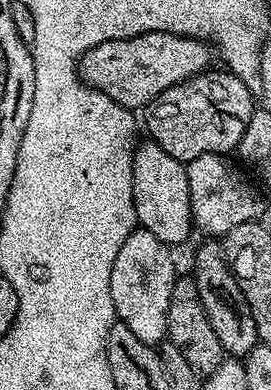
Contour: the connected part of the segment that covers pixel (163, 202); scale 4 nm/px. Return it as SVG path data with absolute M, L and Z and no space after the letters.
M152 140L139 145L134 151L134 203L136 204L136 216L138 226L143 230L152 232L167 246L177 247L177 242L182 242L192 231L192 208L190 207L190 189L188 188L188 176L184 163L168 156L164 148L160 148Z

